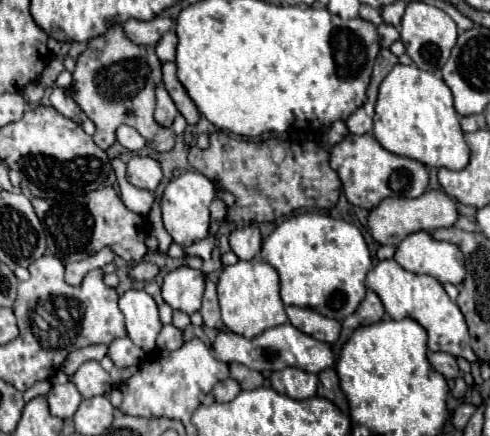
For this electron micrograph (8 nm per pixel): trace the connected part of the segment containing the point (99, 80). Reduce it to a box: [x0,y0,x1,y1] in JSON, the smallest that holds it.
[69,24,175,152]

